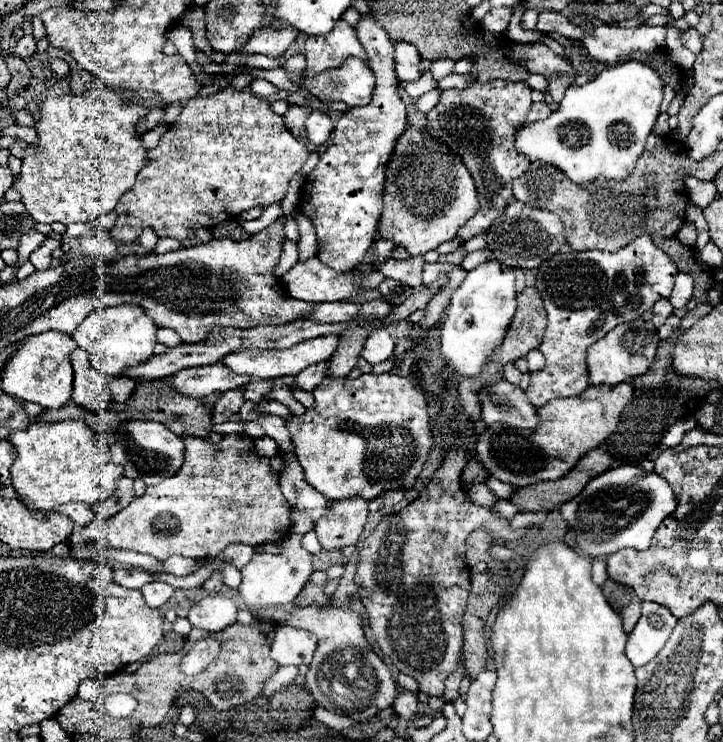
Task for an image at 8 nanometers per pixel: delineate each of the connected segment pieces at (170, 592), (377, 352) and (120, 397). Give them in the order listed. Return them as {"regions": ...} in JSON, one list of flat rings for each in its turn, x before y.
{"regions":[[[152,580,152,582,144,584,140,592,150,608,162,608,174,596,174,588,160,580]],[[378,328,366,340,362,348,362,358,366,358,370,364,376,364,376,362,384,362,386,358,390,358,392,352,394,352,392,336,388,334,386,328]],[[112,378,110,384,108,384,108,390,110,390,110,396,114,402,126,402,128,396,132,394,136,382,130,380,130,378]]]}

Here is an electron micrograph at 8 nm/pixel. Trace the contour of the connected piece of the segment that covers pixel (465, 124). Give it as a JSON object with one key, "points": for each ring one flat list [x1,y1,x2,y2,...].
{"points":[[492,80,484,84,474,82,464,90,444,90,440,104,426,114,432,136,438,140,442,138,464,158,476,182,480,210,458,230,456,238,460,242,484,234,500,210,512,202,512,182,524,174,530,164,530,160,514,148,516,126,526,120,530,104,530,86,526,82]]}

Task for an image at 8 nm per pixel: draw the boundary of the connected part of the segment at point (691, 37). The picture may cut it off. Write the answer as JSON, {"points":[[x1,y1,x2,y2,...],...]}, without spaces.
{"points":[[688,28,688,30,680,32,680,34,682,34,682,44,688,50,692,50,692,52,700,52,702,50,702,36,698,34,696,28]]}

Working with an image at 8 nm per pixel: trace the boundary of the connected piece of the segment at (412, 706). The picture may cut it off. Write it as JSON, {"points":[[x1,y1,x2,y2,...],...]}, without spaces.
{"points":[[400,688,398,690,398,696,396,696,396,702,392,706,396,710,396,714,404,720,412,720,418,712,418,698,416,698,416,692,412,690,406,690,406,688]]}

